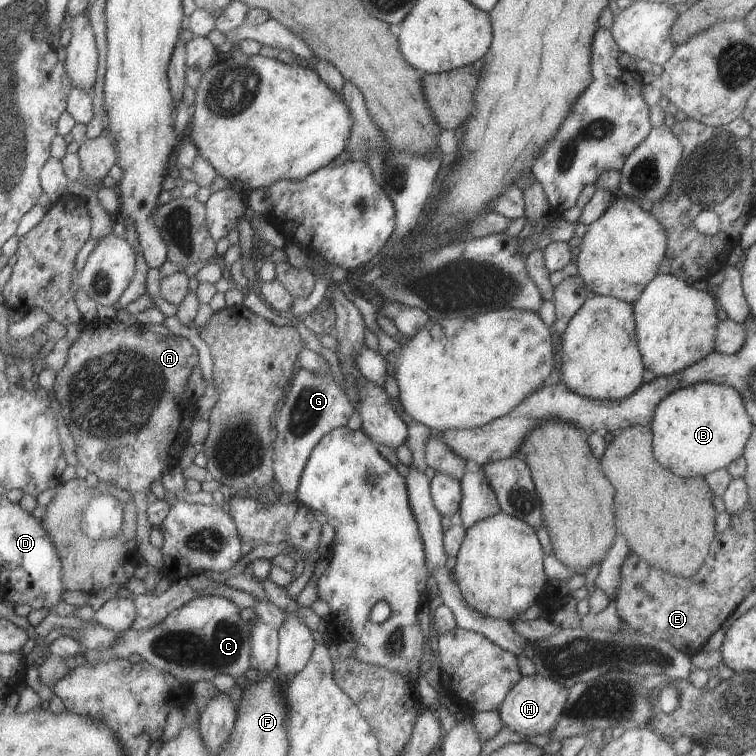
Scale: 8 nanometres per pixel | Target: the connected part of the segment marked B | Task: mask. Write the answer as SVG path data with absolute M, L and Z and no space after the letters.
M695 383L663 397L650 422L655 460L675 476L700 476L725 469L742 455L752 424L738 392L719 383Z

